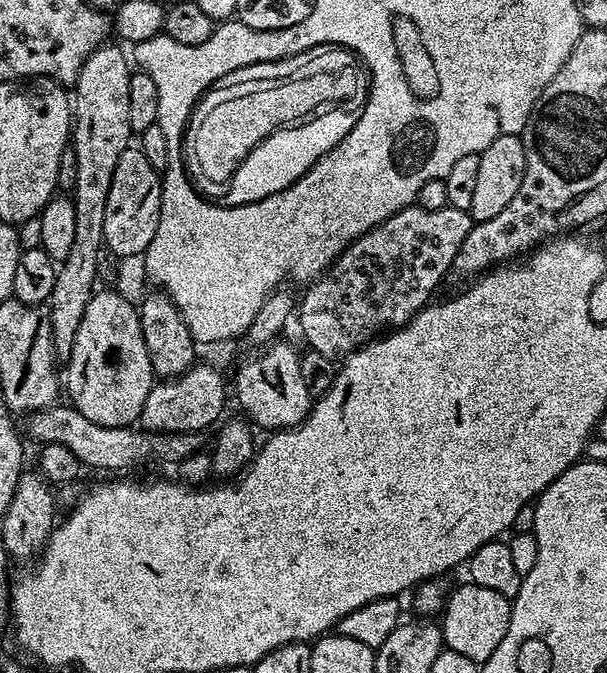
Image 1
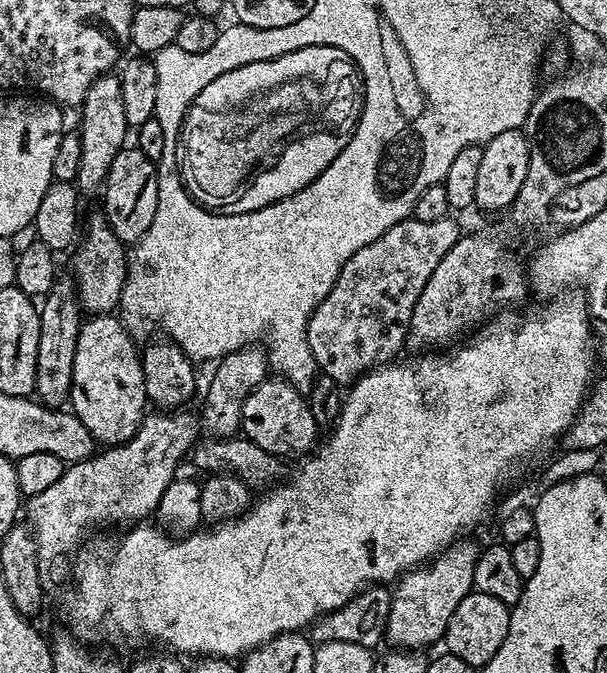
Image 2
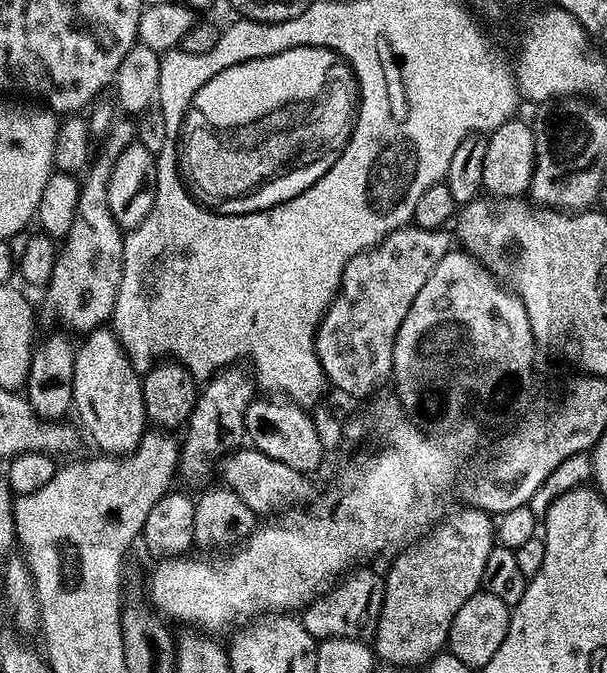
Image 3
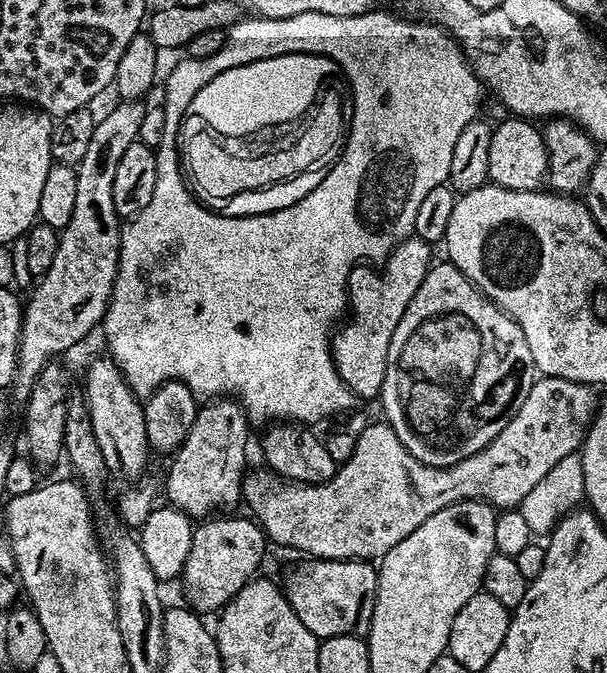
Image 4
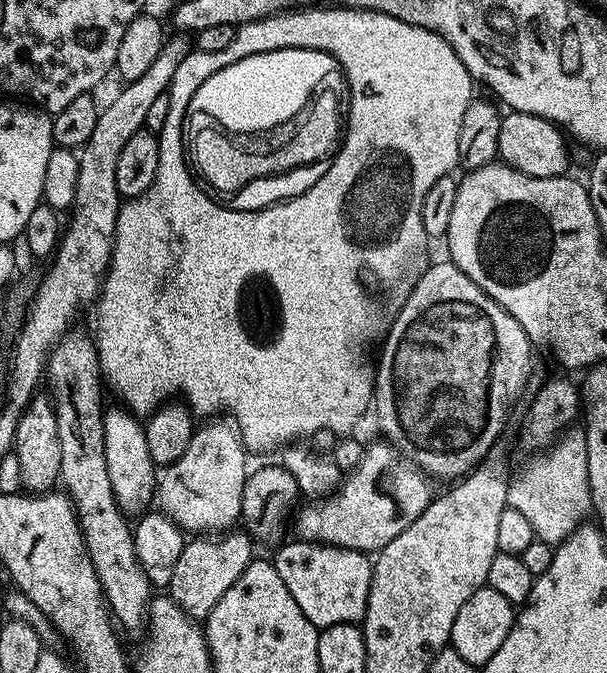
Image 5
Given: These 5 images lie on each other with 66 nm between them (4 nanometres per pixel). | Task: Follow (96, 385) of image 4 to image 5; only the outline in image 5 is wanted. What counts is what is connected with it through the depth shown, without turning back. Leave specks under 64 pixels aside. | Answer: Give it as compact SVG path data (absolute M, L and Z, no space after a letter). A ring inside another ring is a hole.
M119 406L120 408L114 409L109 407L107 411L104 413L104 441L106 442L106 470L110 474L110 482L112 483L112 489L114 490L114 498L119 503L120 509L122 509L125 514L132 518L139 518L143 516L146 510L151 509L153 507L152 504L152 495L155 497L157 495L157 487L154 485L154 476L152 480L152 471L154 471L154 465L152 459L150 458L150 446L146 443L144 439L144 430L145 425L143 423L140 424L138 421L135 420L133 413L129 411L127 407Z

